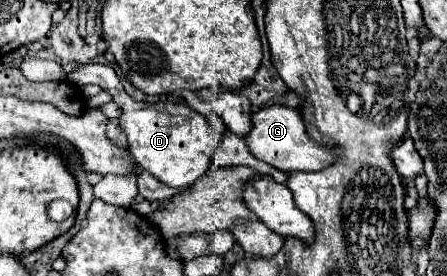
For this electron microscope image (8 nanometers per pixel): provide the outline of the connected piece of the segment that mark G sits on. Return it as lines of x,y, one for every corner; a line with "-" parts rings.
270,105
252,115
252,131
246,135
246,145
250,151
280,171
318,171
332,165
338,159
338,149
316,143
304,127
304,117
298,109
284,105

